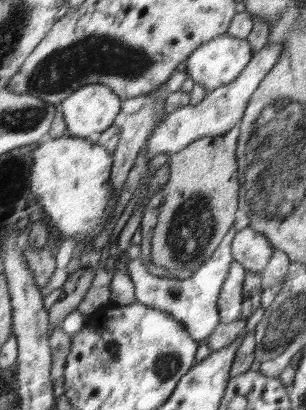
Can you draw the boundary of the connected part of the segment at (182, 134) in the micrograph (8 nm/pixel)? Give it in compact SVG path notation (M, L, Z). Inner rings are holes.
M280 41L273 42L271 45L264 45L257 53L252 55L251 62L233 83L216 88L216 91L211 91L197 106L184 106L184 108L172 112L172 114L167 114L164 122L160 122L160 126L146 142L146 145L148 145L146 157L150 160L160 153L170 155L183 151L184 148L207 135L226 135L237 129L242 122L244 112L247 111L252 96L259 89L259 85L264 78L272 71L275 64L279 62L283 49L283 44Z

